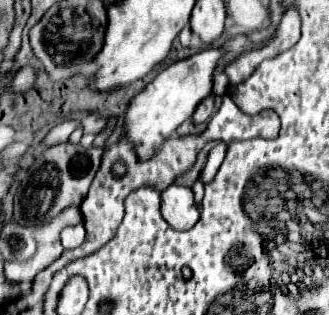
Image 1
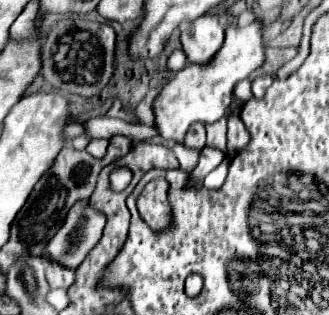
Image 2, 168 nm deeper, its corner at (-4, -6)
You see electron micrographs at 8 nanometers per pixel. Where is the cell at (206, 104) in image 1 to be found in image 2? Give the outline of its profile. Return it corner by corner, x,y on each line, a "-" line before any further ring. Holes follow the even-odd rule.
196,123
190,127
190,131
186,133
186,139
184,143
188,147
196,147
196,149
202,149
206,145
206,129
202,123

